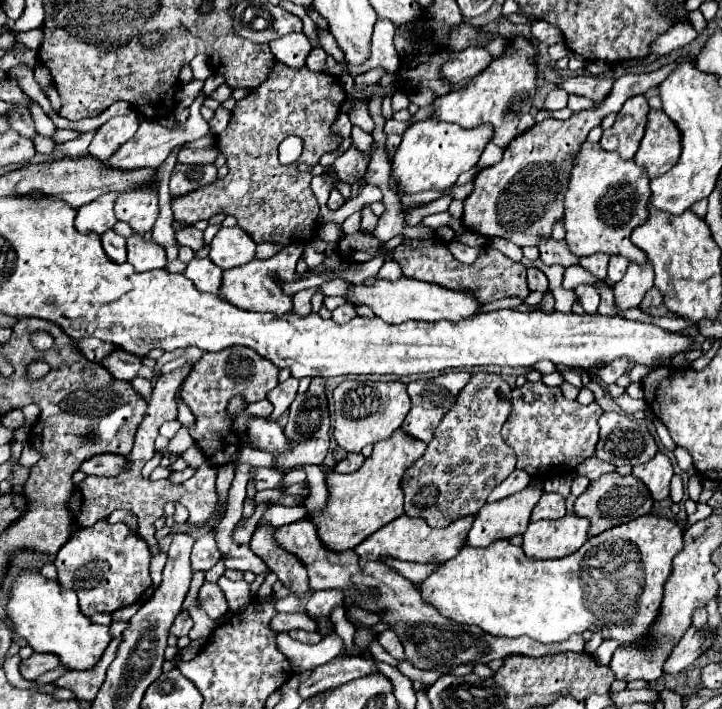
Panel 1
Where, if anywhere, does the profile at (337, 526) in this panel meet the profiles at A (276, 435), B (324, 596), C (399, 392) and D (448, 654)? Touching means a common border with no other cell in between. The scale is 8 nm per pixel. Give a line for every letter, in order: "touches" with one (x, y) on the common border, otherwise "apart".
A: apart
B: apart
C: touches (387, 437)
D: touches (324, 542)

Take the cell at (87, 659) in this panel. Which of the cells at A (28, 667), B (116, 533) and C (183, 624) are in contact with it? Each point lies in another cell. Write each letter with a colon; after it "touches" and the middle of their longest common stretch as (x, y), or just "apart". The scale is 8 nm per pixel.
A: touches (50, 653)
B: touches (76, 596)
C: apart

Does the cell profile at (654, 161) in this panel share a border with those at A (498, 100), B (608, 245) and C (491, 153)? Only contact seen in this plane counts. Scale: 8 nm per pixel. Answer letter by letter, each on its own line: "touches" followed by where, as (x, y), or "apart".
A: apart
B: touches (642, 168)
C: apart

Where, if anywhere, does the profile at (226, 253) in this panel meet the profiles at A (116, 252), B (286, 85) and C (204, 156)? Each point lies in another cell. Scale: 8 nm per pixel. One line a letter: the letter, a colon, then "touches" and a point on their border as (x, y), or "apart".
A: apart
B: touches (247, 233)
C: apart

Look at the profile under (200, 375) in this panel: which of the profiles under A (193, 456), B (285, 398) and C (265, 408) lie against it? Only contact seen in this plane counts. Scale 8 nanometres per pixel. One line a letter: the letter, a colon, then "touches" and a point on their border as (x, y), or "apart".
A: touches (201, 450)
B: touches (272, 389)
C: touches (257, 401)

